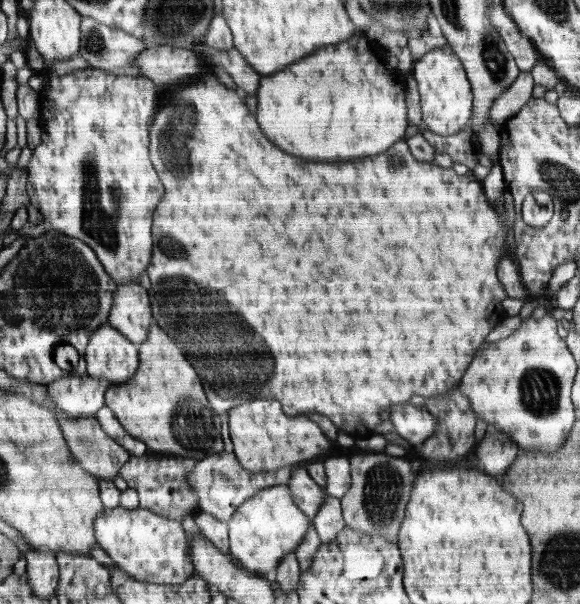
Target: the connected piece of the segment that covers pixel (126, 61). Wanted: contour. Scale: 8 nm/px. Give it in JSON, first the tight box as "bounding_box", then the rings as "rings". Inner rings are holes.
{"bounding_box":[77,16,146,78],"rings":[[[82,16],[81,25],[81,48],[77,55],[82,55],[89,64],[89,67],[98,70],[104,70],[115,76],[124,76],[132,78],[144,78],[137,63],[134,62],[137,56],[145,51],[146,43],[142,37],[135,34],[129,34],[126,30],[118,29],[98,23],[92,17]]]}

